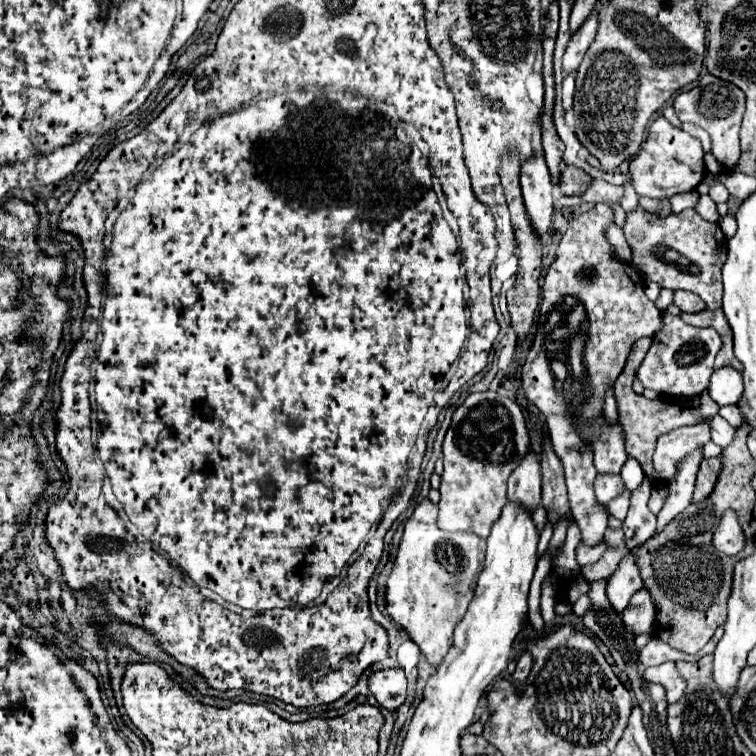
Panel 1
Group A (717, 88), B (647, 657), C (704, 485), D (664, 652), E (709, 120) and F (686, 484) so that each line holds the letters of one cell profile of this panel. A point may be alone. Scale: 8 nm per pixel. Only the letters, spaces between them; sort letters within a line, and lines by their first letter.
A E
B D
C
F

